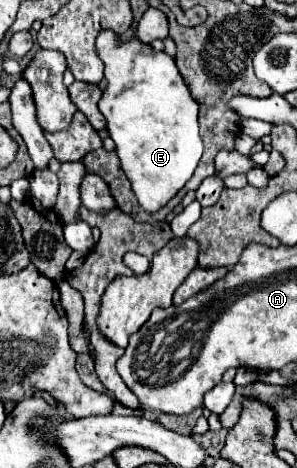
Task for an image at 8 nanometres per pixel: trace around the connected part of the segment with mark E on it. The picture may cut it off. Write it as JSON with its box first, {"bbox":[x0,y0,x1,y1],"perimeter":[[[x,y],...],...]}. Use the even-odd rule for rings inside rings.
{"bbox":[97,30,203,212],"perimeter":[[[111,30],[99,34],[97,50],[99,58],[105,62],[107,86],[99,100],[99,110],[107,120],[105,128],[115,142],[121,170],[129,178],[139,204],[147,212],[157,212],[187,184],[203,154],[203,142],[197,126],[199,104],[191,98],[189,88],[183,84],[175,60],[165,52],[153,52],[151,46],[139,40],[129,40],[127,44],[119,44],[117,34],[111,34]]]}

